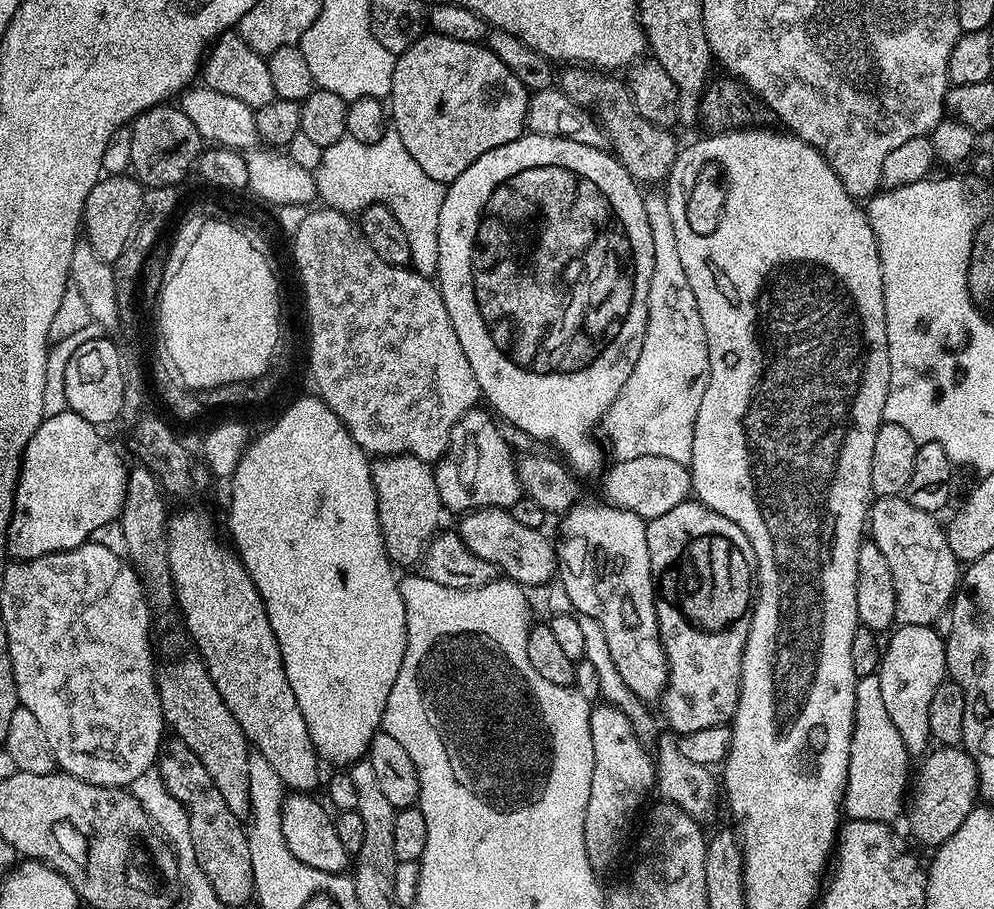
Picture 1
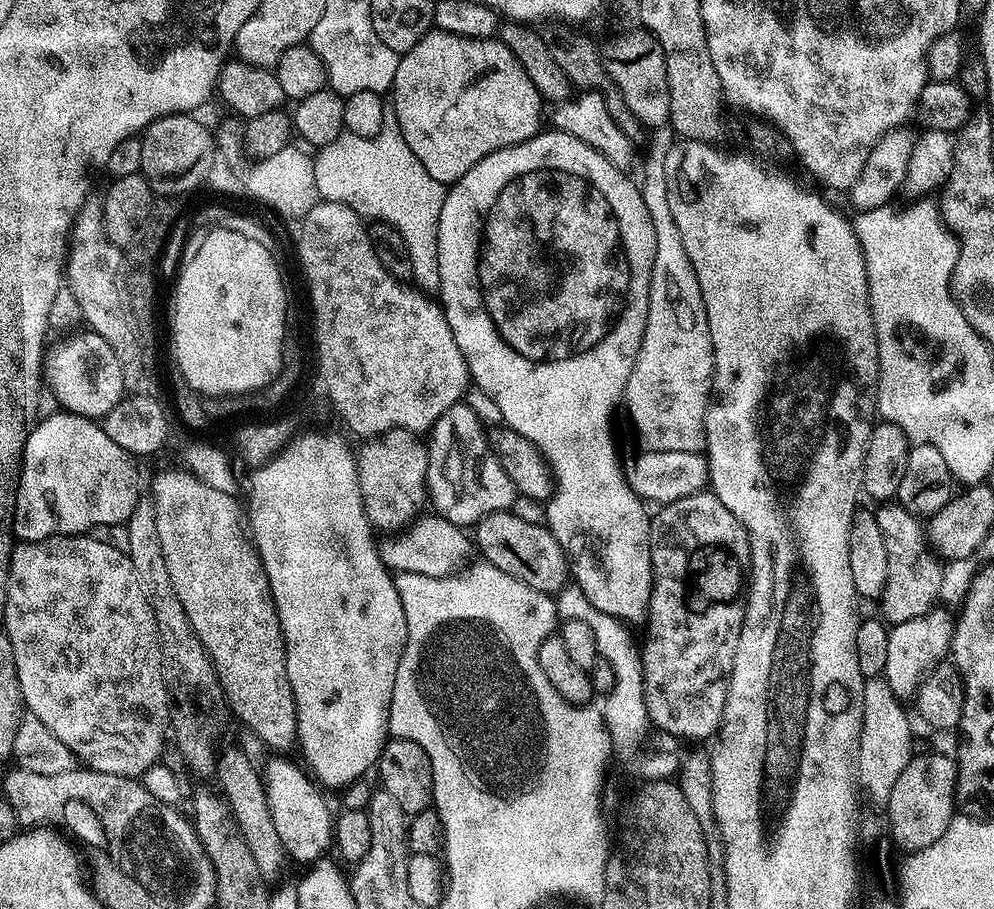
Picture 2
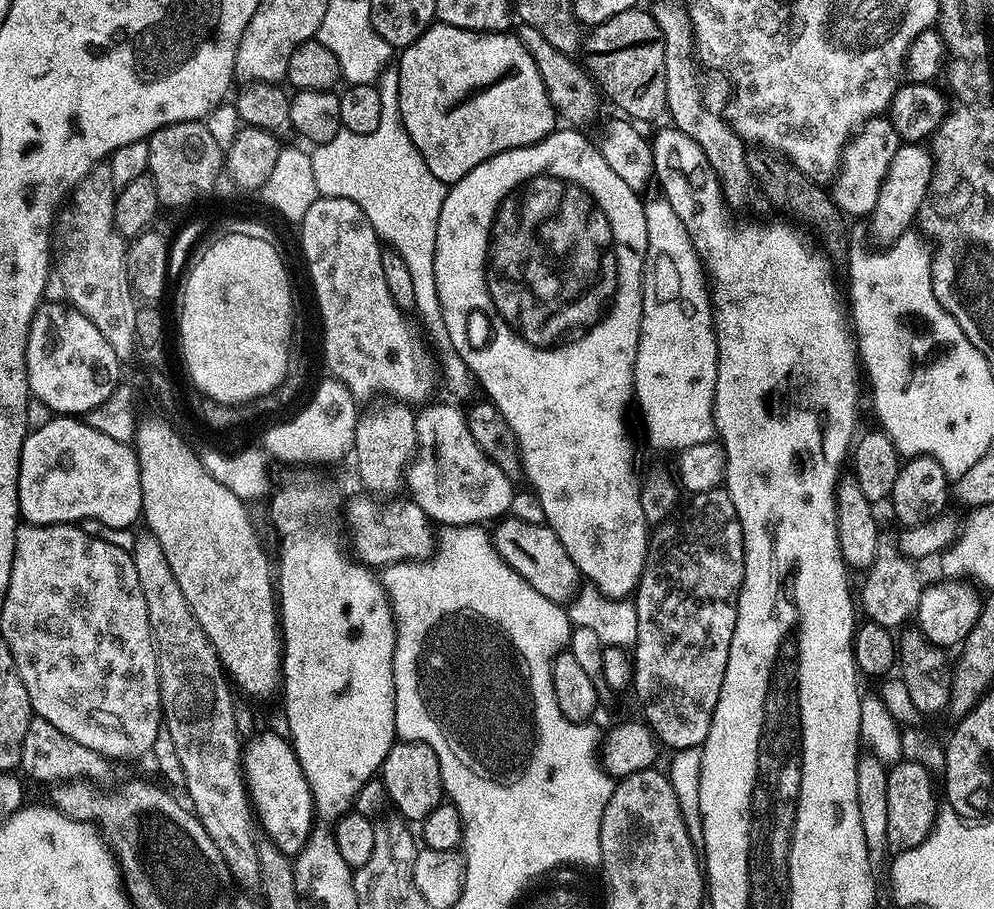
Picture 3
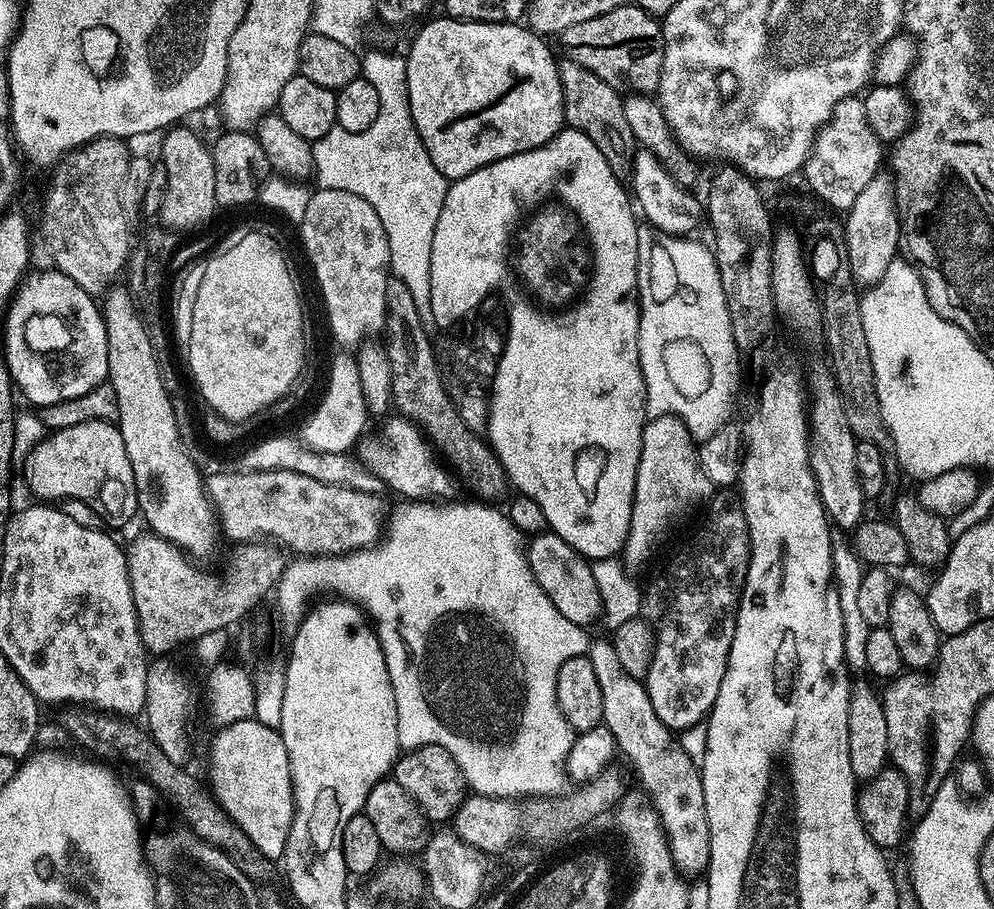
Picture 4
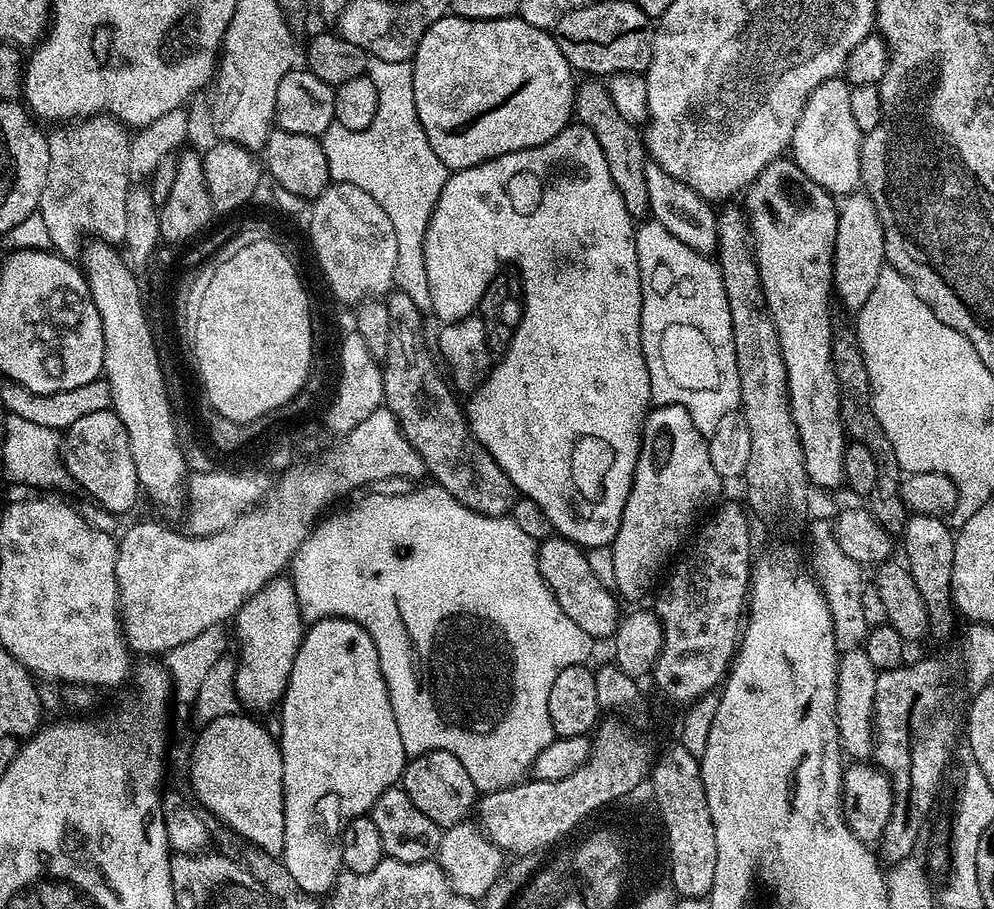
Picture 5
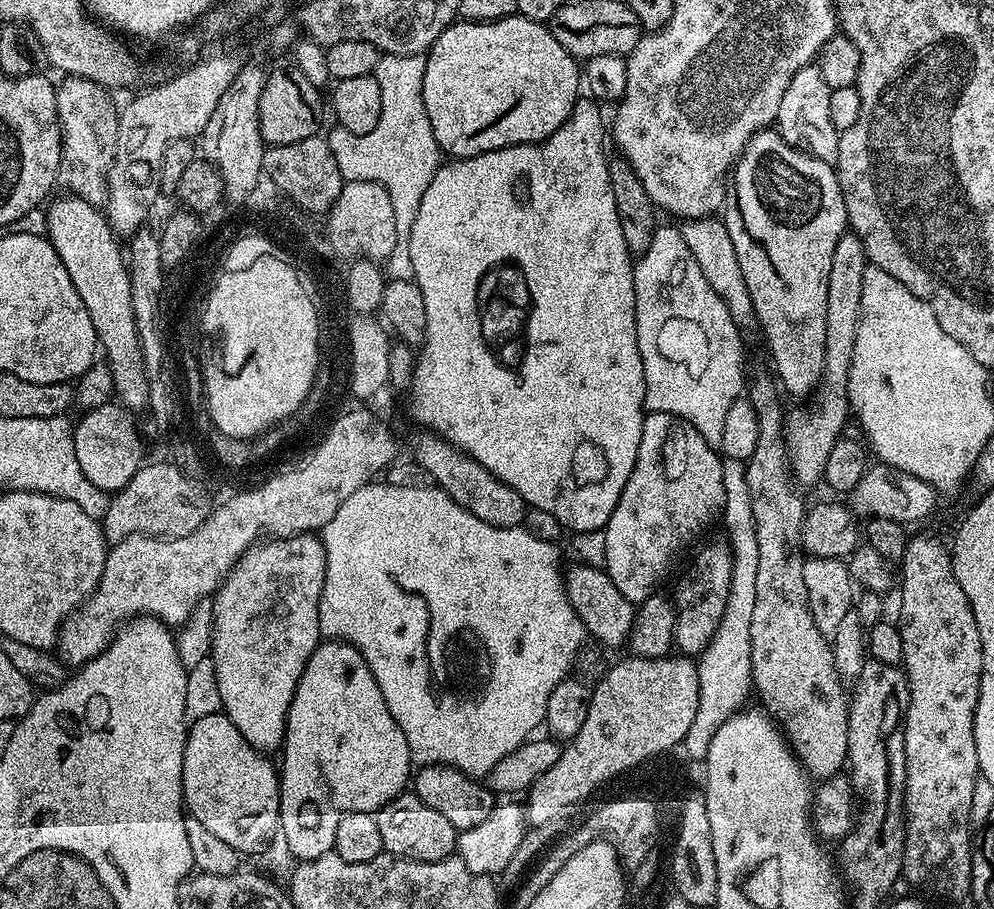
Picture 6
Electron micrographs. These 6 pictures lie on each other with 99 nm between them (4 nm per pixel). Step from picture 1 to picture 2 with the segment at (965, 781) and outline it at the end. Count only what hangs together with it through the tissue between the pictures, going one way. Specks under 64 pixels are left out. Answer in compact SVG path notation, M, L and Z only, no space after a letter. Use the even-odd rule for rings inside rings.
M932 752L929 756L913 755L906 770L898 774L898 782L894 782L894 790L890 790L886 807L886 828L891 843L895 847L897 844L904 854L926 850L926 846L938 842L938 838L946 834L946 826L950 826L957 811L955 762L940 752Z

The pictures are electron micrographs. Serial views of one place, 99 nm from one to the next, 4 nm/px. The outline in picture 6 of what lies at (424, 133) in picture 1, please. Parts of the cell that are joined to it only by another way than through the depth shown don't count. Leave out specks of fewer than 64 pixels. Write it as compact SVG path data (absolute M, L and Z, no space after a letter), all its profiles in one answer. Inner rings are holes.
M519 14L487 22L453 22L449 28L442 30L442 34L438 34L438 38L424 56L424 61L426 74L422 78L422 98L426 114L430 118L430 126L434 130L434 138L441 153L452 158L477 156L490 150L509 148L515 144L538 144L547 140L550 134L554 134L554 130L558 130L558 126L562 126L568 120L568 115L572 113L572 107L576 105L582 92L582 68L576 57L562 50L562 46L558 46L558 38L554 38L554 34L550 34L550 30L541 21L531 20Z

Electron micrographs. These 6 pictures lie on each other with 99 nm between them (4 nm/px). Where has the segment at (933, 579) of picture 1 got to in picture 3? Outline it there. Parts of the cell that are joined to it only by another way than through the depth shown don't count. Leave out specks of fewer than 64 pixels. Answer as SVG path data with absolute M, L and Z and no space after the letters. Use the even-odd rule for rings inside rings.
M882 538L878 542L874 562L863 573L864 585L861 586L860 592L858 588L859 607L863 615L864 612L868 615L865 617L871 623L896 630L915 617L922 591L922 583L920 584L920 576L916 573L916 568L917 565L907 556L903 556L891 539Z

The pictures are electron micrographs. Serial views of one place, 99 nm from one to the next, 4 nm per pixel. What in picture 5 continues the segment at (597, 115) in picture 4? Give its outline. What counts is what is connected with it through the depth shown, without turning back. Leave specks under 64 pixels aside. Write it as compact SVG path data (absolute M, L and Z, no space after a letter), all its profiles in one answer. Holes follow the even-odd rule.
M596 78L579 81L574 101L574 116L585 128L592 131L594 138L598 138L598 146L602 146L602 154L610 170L610 178L614 178L614 186L618 194L622 194L626 210L634 218L647 217L650 198L646 194L646 166L650 160L646 155L641 129L622 118L618 106L614 106L614 102L608 97L607 87Z

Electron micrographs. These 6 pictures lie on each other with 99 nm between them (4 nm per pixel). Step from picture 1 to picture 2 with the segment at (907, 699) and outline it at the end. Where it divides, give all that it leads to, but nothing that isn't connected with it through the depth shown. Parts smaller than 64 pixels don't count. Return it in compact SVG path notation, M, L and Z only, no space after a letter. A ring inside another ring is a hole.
M944 606L933 607L918 618L910 618L910 622L895 625L889 631L889 644L886 646L886 670L883 679L887 680L890 690L901 698L912 698L916 695L916 685L924 673L945 659L952 643L954 631L953 613Z

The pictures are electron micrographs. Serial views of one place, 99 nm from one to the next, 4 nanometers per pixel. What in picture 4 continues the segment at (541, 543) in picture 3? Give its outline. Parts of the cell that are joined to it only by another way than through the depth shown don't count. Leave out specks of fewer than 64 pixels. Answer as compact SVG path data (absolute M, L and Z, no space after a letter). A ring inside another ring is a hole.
M551 530L533 535L529 542L530 546L525 551L528 566L535 581L542 586L543 592L558 612L570 618L570 622L581 626L588 626L592 619L596 620L601 615L601 605L591 563Z

